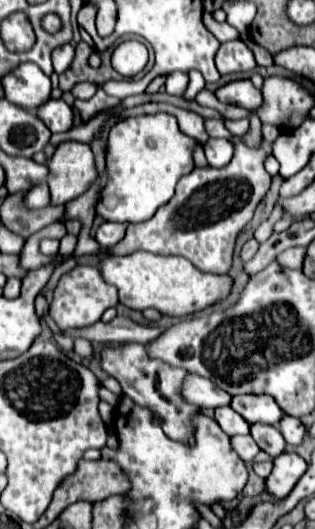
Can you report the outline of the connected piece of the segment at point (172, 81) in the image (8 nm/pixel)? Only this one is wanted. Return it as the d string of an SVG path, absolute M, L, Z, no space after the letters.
M174 72L166 78L166 92L168 94L174 94L174 96L182 96L184 94L184 88L186 88L186 82L184 82L184 76L182 72Z

